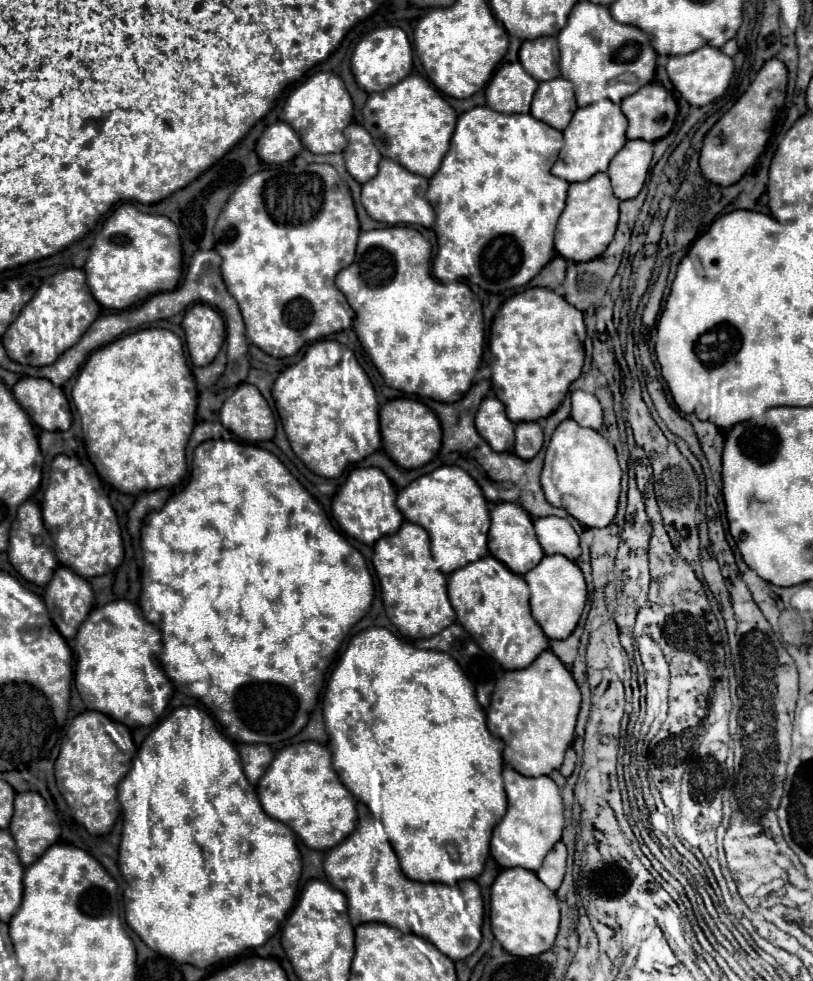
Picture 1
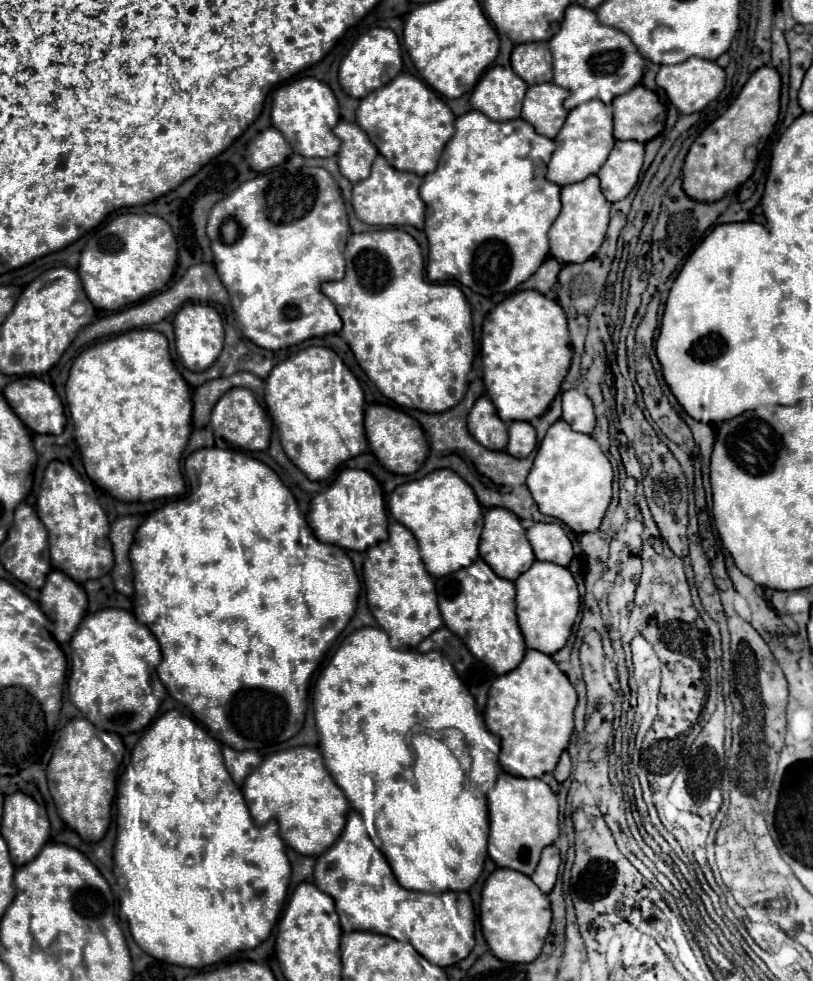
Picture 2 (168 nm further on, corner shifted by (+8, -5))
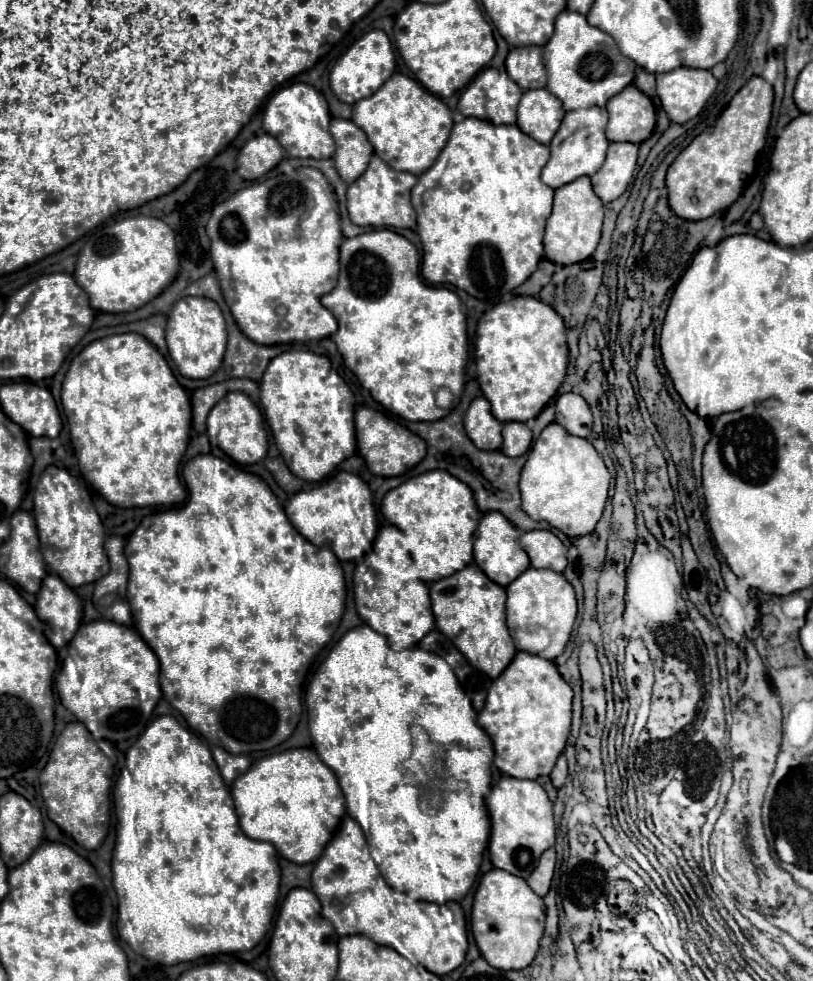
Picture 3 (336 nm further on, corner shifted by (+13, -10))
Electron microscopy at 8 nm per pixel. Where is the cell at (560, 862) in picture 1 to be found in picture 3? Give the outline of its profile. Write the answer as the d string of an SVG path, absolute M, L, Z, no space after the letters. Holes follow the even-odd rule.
M549 848L549 850L543 852L537 868L527 878L527 884L531 886L531 890L537 896L545 896L549 892L551 878L553 878L553 870L555 870L555 848Z

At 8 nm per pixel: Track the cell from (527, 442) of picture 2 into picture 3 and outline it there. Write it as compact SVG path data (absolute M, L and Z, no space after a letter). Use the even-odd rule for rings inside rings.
M507 422L503 426L503 448L501 452L507 456L521 456L531 446L531 430L525 422Z

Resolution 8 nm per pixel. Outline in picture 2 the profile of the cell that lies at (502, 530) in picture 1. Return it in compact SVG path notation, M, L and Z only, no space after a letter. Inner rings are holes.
M490 509L484 515L484 529L480 537L480 557L492 567L492 571L498 577L504 577L510 581L514 581L520 573L528 571L530 565L536 561L532 547L526 539L524 527L520 525L520 519L508 509Z

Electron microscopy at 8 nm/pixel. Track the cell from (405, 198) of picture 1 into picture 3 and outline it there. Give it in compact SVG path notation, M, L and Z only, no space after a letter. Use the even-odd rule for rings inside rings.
M373 156L367 170L349 186L349 218L357 226L371 228L411 228L415 230L415 210L411 206L409 194L415 186L417 176L409 172L395 172L379 156Z

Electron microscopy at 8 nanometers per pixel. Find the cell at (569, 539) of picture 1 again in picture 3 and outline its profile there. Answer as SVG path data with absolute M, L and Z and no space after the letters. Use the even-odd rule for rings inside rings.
M531 530L521 534L521 546L533 568L549 568L563 572L567 566L563 542L551 530Z

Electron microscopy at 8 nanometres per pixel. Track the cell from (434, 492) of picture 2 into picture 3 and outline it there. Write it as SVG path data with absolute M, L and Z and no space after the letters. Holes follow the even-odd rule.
M431 470L393 488L385 494L381 512L407 536L409 554L423 582L447 578L447 574L455 574L455 570L463 570L463 566L473 562L473 532L481 512L471 488L447 470Z

